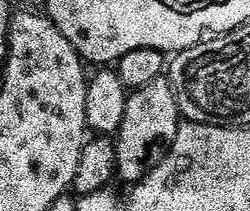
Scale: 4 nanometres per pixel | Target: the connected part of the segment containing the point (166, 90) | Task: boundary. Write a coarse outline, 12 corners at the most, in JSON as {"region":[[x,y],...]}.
{"region":[[162,77],[132,92],[117,174],[141,183],[167,157],[183,116]]}

